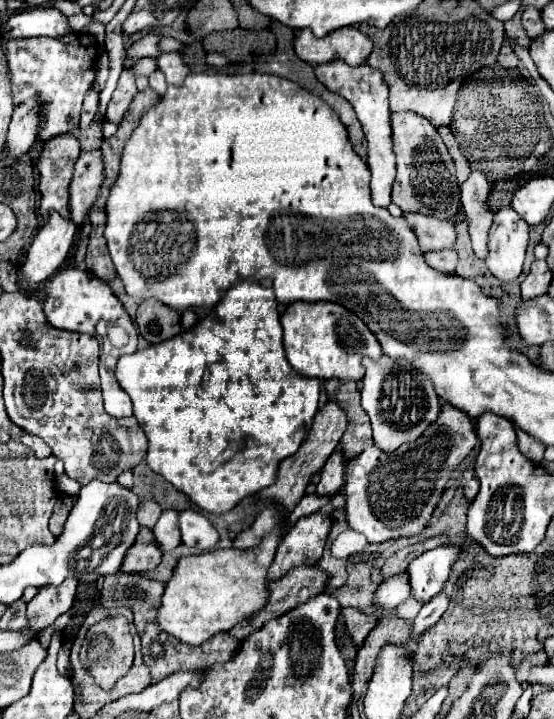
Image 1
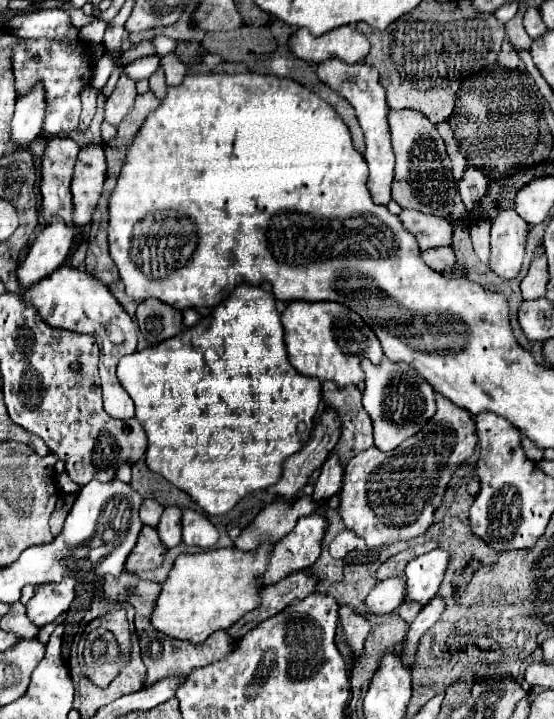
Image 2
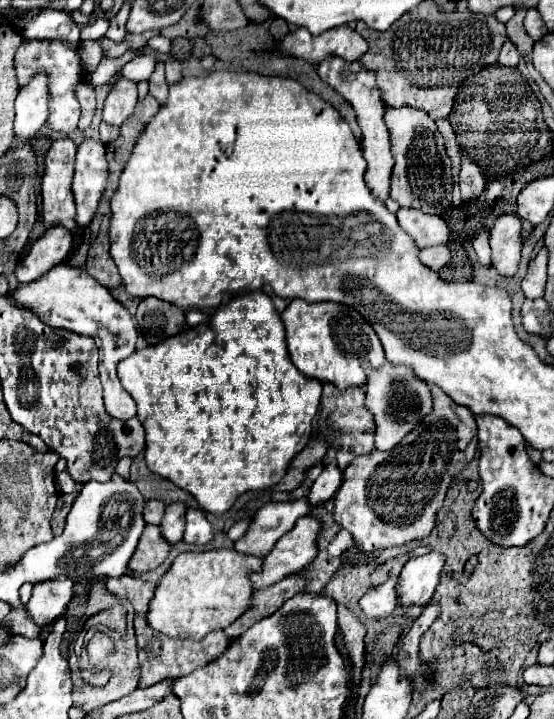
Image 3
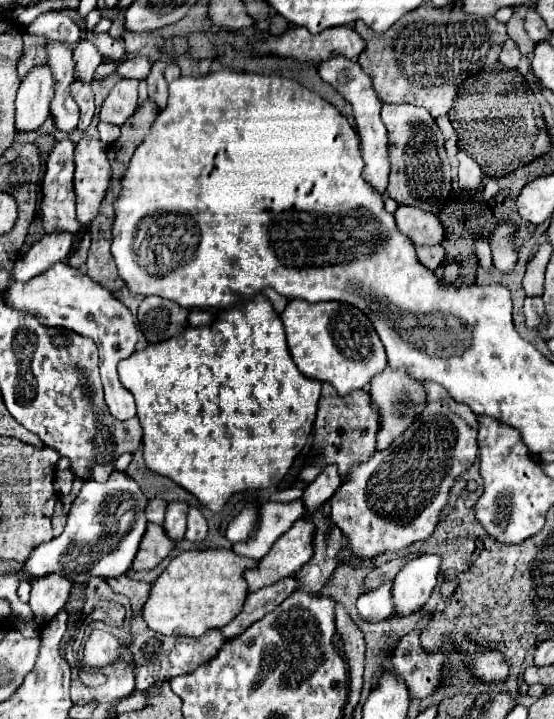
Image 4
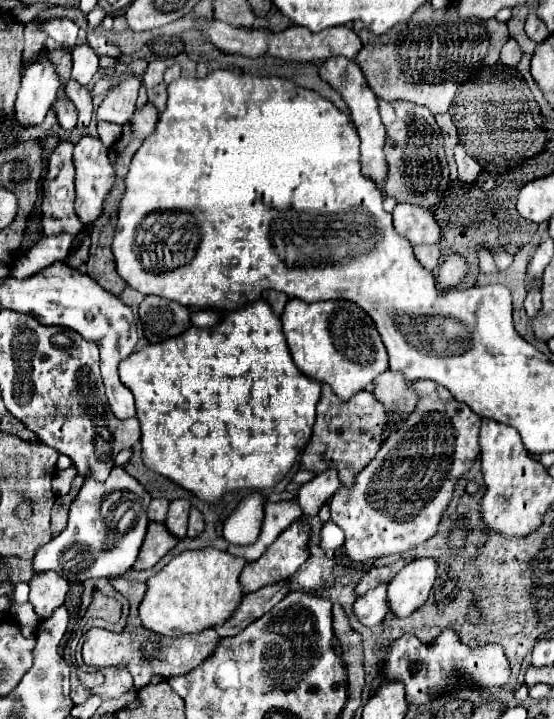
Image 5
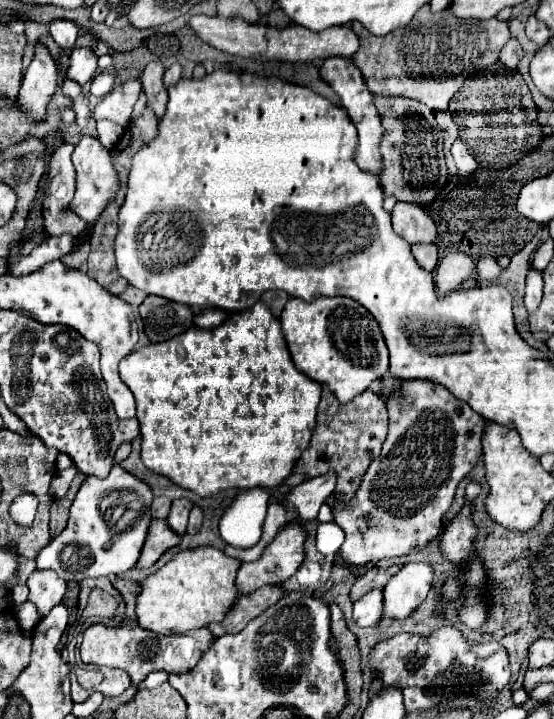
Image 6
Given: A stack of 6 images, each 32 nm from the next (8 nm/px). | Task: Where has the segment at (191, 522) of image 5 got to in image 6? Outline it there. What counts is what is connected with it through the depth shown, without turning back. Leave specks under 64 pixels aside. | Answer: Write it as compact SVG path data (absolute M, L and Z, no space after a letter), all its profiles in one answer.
M198 506L192 508L190 512L190 522L188 522L188 534L196 534L202 526L202 510Z

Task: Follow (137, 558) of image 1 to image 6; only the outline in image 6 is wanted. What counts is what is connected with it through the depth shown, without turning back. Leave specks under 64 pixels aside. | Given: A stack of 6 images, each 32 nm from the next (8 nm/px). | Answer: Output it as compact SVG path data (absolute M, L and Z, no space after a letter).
M154 520L150 524L148 530L148 538L146 544L140 552L140 558L136 562L136 568L150 568L152 564L158 562L158 558L172 546L176 546L180 542L180 536L176 532L170 532L170 528L166 528L166 520Z

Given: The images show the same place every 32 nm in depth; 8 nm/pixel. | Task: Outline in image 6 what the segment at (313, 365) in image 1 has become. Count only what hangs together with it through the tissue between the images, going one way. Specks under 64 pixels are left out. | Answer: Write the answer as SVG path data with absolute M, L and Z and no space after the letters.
M290 298L280 316L282 332L296 368L320 384L328 384L346 404L388 372L388 348L378 322L350 298L318 298L312 302Z

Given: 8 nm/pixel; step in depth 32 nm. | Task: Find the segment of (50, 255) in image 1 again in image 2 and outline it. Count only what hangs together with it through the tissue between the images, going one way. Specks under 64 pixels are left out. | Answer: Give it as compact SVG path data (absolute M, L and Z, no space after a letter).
M54 216L52 222L32 242L24 264L18 268L18 280L22 284L36 284L50 276L66 260L74 240L74 226Z

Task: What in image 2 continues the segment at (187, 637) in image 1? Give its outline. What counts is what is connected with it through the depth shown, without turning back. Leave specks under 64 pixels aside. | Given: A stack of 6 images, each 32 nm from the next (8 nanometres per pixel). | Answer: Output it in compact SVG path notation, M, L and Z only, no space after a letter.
M268 542L256 552L242 550L208 550L200 554L182 554L162 584L152 624L158 632L186 640L192 644L204 642L216 630L228 630L244 614L260 606L258 578L266 572L274 544Z

